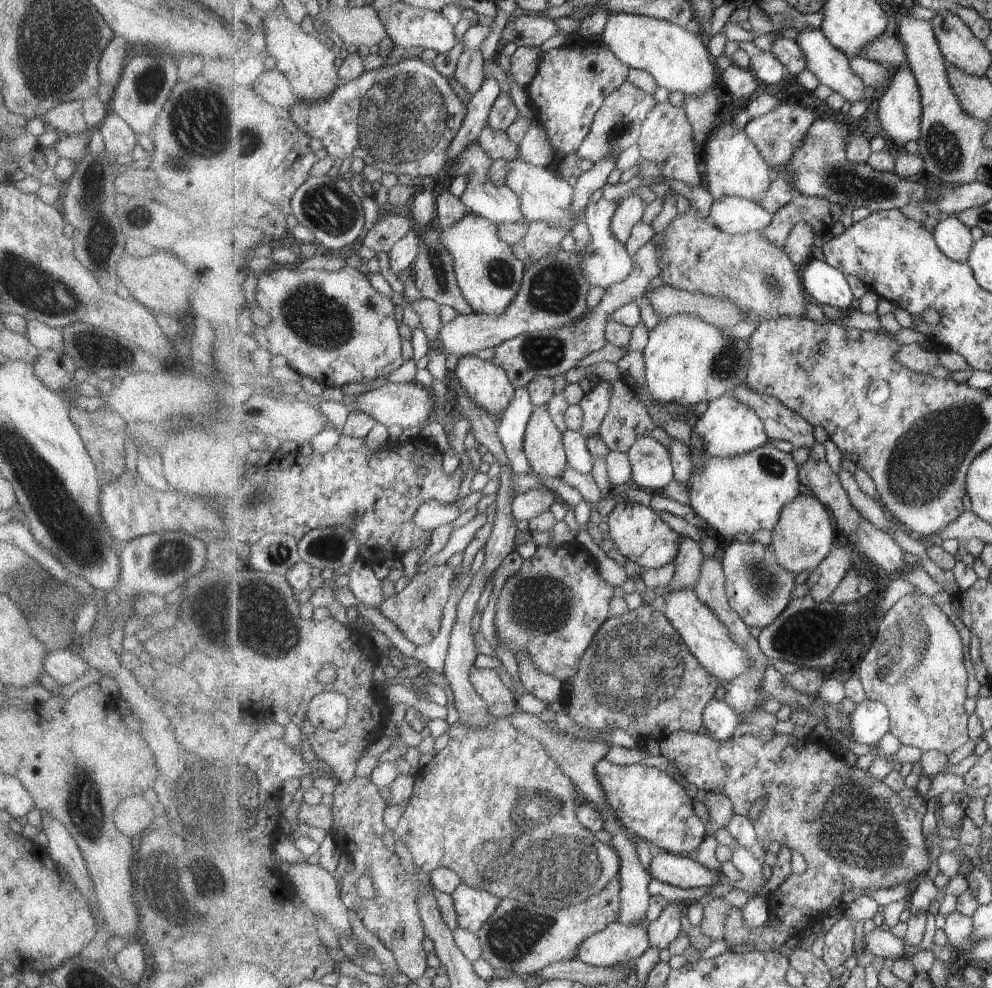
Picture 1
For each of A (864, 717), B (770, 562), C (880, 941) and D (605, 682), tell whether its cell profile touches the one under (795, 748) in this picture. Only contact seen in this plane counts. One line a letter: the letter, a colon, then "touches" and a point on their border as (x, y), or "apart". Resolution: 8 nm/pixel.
A: apart
B: apart
C: apart
D: touches (682, 730)

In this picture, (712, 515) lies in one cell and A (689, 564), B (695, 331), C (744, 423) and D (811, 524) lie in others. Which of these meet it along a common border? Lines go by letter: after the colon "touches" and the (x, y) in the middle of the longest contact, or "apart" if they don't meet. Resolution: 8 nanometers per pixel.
A: apart
B: apart
C: touches (734, 455)
D: touches (782, 511)

